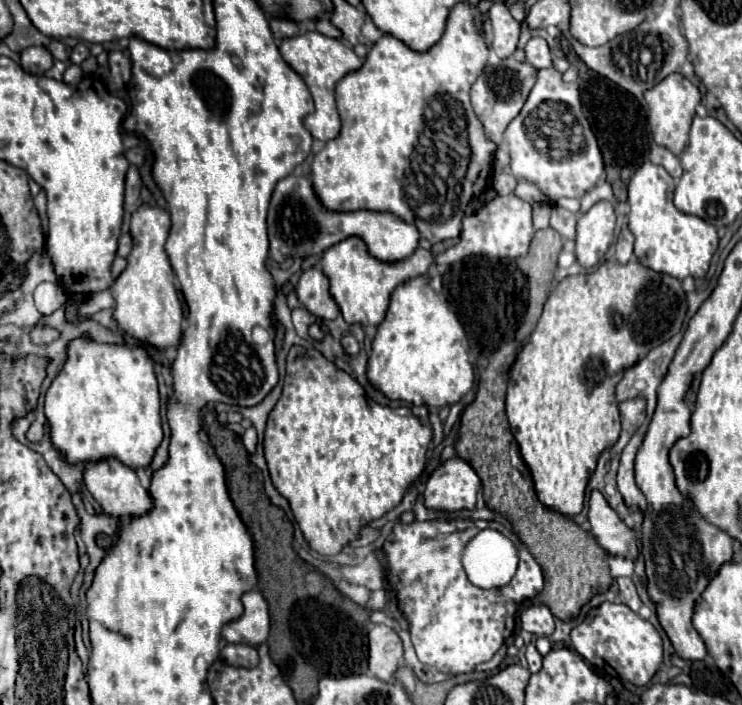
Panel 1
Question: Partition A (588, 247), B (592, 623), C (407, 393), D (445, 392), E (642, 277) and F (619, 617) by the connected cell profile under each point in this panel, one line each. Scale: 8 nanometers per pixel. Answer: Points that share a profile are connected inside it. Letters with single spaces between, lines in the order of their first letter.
A
B F
C D
E

